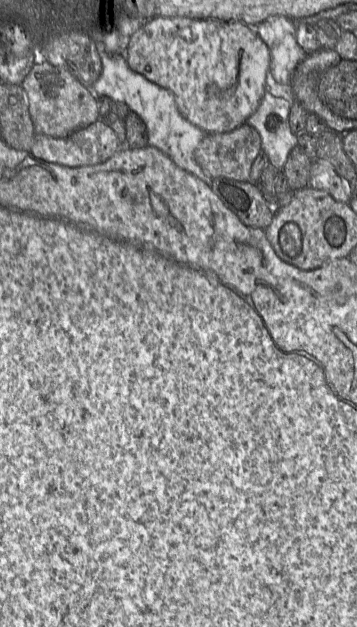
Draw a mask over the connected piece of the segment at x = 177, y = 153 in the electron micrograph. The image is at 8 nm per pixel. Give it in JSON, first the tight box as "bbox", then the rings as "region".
{"bbox":[91,32,213,186],"region":[[[100,32],[100,38],[97,41],[97,50],[102,61],[102,72],[91,87],[92,92],[96,96],[107,96],[113,101],[125,103],[130,111],[138,114],[145,123],[150,146],[158,148],[168,155],[180,168],[197,176],[210,186],[213,178],[206,175],[194,157],[195,149],[206,133],[182,116],[172,92],[133,71],[128,66],[123,55],[109,54],[102,42],[102,32]]]}

